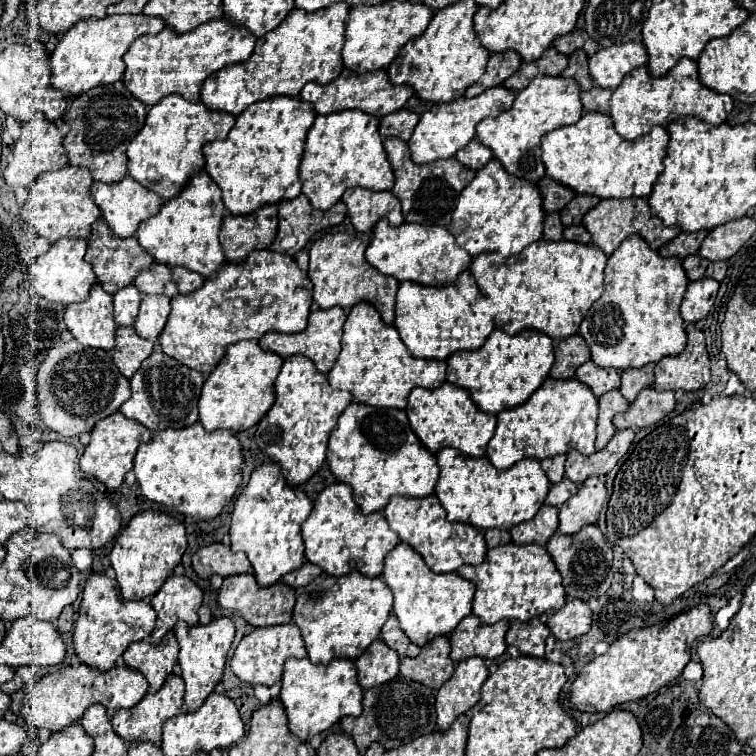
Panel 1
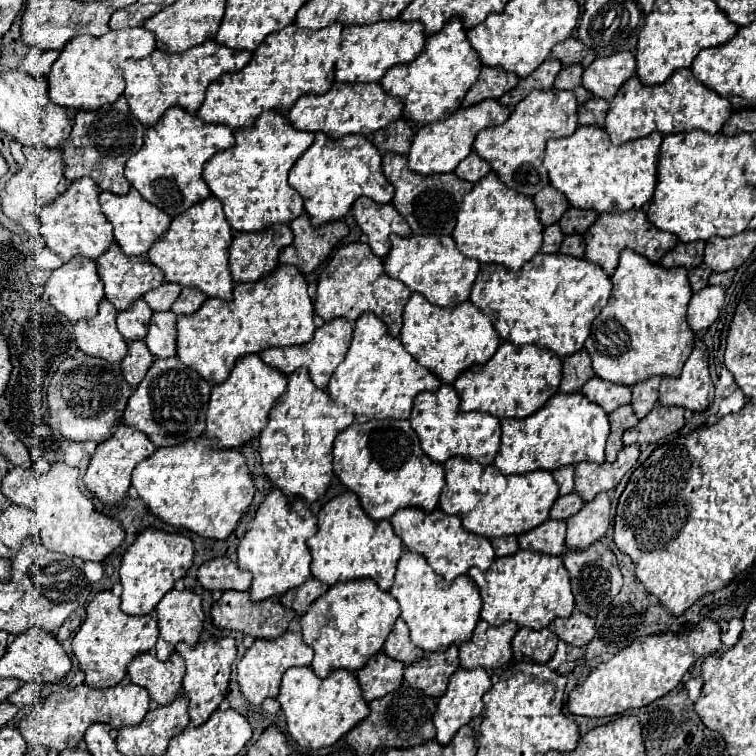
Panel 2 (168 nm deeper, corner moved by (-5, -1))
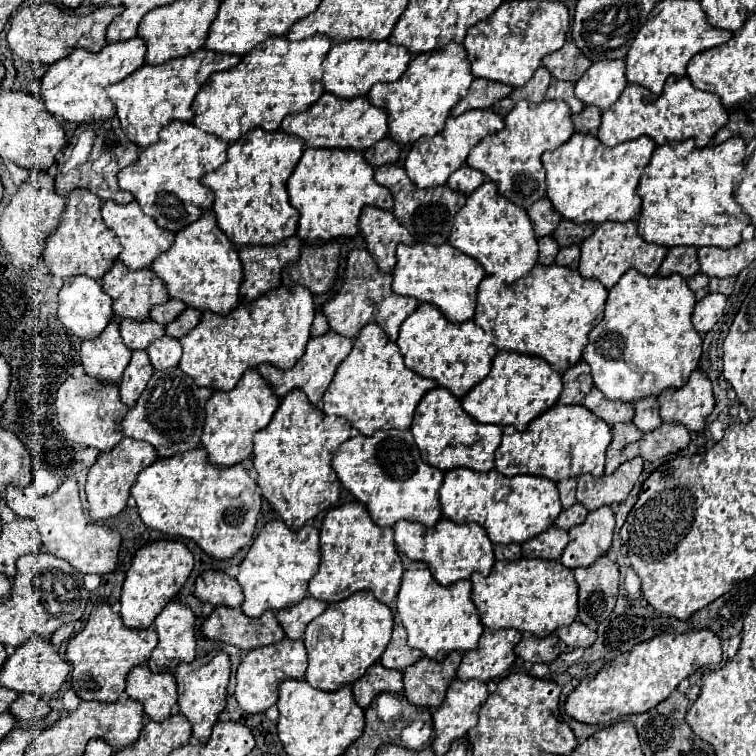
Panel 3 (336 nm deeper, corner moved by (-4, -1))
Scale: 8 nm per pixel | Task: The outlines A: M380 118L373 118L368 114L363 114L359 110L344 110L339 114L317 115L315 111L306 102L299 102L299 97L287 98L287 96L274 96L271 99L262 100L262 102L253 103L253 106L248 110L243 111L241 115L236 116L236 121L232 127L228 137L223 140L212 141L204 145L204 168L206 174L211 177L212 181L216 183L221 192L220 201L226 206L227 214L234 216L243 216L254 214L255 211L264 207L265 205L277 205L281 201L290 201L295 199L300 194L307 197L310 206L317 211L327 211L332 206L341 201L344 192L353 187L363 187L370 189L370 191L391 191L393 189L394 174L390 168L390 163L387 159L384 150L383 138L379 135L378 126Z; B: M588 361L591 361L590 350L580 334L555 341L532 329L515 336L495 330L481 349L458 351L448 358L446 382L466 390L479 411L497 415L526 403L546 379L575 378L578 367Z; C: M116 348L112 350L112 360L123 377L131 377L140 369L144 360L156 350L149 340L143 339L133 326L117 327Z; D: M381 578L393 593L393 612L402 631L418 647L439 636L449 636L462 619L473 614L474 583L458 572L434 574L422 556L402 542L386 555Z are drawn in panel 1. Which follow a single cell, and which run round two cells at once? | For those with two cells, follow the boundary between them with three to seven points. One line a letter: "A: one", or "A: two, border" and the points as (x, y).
A: two, border (317, 115), (306, 133), (299, 161), (298, 178), (301, 193)
B: two, border (556, 341), (553, 348), (554, 362), (549, 370), (549, 377)
C: one
D: one

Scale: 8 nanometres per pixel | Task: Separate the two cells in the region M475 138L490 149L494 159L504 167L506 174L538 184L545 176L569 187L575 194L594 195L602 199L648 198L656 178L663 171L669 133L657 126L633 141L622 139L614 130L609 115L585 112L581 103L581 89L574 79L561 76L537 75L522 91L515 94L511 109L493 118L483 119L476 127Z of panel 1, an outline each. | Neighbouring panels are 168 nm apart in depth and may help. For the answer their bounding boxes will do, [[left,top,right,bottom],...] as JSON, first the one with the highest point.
[[475,75,583,184],[541,113,669,199]]

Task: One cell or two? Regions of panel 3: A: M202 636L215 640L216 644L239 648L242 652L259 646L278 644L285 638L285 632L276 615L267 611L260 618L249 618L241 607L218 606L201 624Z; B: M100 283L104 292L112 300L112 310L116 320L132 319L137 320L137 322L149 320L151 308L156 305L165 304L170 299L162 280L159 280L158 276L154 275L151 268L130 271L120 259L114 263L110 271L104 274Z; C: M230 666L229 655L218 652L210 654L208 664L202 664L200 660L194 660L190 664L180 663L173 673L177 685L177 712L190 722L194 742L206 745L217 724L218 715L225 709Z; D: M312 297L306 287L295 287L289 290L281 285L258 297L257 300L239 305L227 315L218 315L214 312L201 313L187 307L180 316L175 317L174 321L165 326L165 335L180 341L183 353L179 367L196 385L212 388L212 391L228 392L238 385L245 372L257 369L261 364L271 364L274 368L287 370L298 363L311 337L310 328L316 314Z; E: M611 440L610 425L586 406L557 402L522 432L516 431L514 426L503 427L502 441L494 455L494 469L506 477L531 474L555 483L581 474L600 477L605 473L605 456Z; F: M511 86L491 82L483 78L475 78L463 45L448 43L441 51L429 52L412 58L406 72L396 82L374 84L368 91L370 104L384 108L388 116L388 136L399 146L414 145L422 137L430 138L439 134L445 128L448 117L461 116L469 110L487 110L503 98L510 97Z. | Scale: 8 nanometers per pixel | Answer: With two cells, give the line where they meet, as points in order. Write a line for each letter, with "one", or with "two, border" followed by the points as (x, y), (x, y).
A: one
B: one
C: one
D: two, border (201, 313), (196, 325), (179, 340)
E: one
F: two, border (475, 78), (465, 95), (451, 108), (451, 114)

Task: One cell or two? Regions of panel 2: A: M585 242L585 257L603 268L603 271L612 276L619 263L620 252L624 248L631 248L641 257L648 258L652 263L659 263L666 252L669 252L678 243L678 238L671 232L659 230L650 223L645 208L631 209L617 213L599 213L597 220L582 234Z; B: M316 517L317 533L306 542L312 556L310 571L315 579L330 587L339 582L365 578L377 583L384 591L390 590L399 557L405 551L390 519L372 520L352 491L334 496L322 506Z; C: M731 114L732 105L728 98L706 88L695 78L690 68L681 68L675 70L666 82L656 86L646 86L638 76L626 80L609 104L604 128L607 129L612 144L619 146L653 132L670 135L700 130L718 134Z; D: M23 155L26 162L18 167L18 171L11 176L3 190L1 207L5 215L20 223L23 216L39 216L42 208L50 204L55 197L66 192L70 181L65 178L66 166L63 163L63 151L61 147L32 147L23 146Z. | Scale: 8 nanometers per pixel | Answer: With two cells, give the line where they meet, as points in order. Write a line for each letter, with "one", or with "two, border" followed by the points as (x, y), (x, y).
A: one
B: one
C: one
D: one

